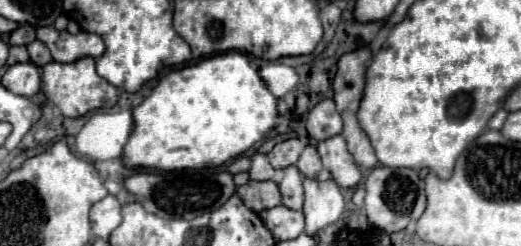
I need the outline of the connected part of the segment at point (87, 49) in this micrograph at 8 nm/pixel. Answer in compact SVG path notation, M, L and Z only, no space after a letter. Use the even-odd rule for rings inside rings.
M35 27L37 39L41 39L49 49L55 61L73 63L81 57L101 57L105 53L105 43L95 33L79 31L75 35L67 31L57 31L53 27Z

